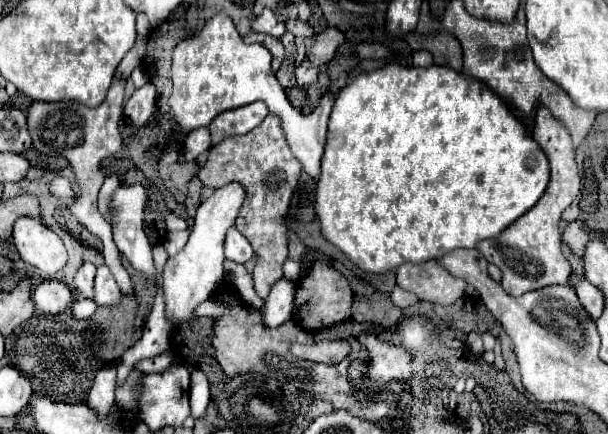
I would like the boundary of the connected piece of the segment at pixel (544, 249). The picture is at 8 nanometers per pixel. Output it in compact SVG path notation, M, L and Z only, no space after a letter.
M539 107L535 117L533 139L541 145L551 165L551 181L545 195L537 201L537 205L531 211L527 211L523 217L511 223L497 237L477 245L477 251L483 253L483 257L489 263L495 263L503 271L501 285L513 297L519 297L535 289L543 289L547 285L567 285L571 275L571 263L567 261L561 249L559 219L561 213L573 203L573 199L579 195L581 189L579 169L575 163L575 147L571 143L569 131L565 131L563 125L557 119L553 119L551 113L543 107Z

